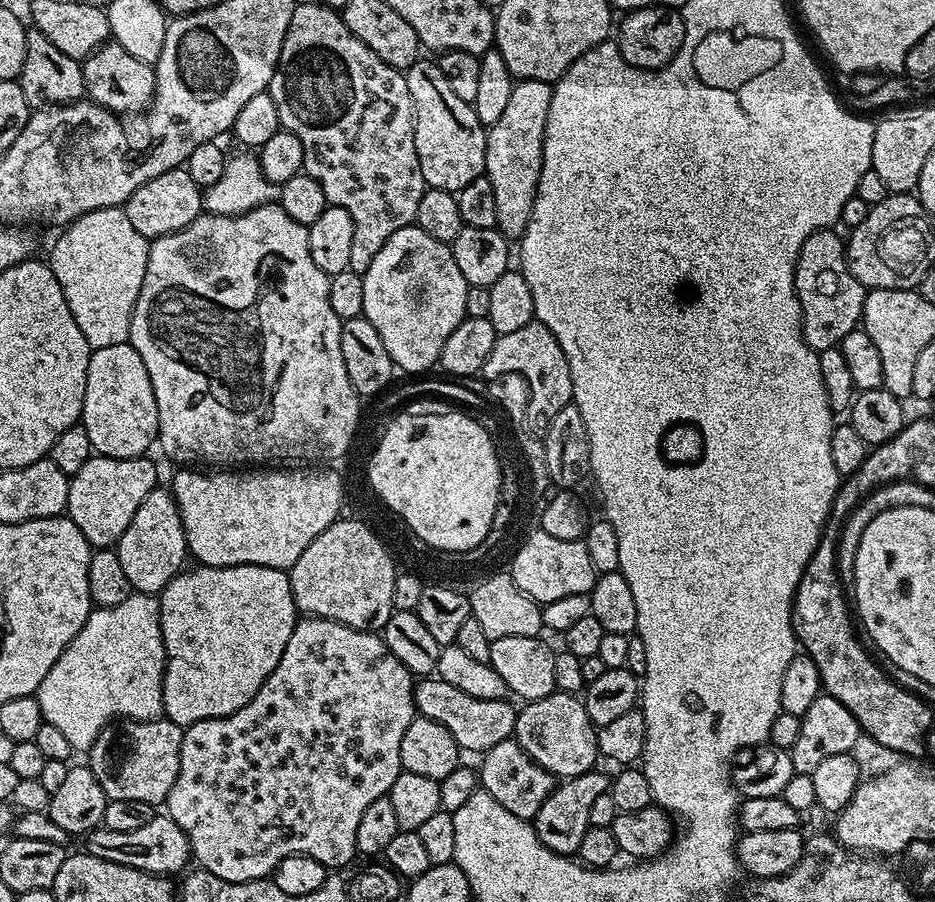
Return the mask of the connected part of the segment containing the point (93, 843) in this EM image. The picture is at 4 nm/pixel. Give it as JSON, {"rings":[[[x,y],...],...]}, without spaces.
{"rings":[[[166,814],[156,815],[139,830],[110,830],[101,826],[87,833],[87,840],[86,850],[94,858],[106,858],[106,862],[118,862],[122,866],[130,866],[143,872],[153,872],[156,876],[171,877],[172,872],[183,873],[189,867],[187,864],[190,864],[192,855],[190,842],[182,826],[178,826],[178,822],[174,822]]]}

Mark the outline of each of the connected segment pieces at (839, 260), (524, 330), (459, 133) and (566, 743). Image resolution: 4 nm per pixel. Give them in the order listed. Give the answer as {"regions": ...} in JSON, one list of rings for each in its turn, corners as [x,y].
{"regions":[[[[825,230],[810,234],[810,238],[806,238],[806,242],[798,254],[794,282],[804,323],[804,341],[818,354],[822,350],[837,347],[842,342],[842,338],[846,338],[846,334],[850,334],[850,330],[858,327],[864,315],[866,289],[860,285],[858,278],[854,278],[854,274],[850,274],[848,259],[844,256],[845,247],[845,241],[836,233],[836,230]]],[[[533,322],[510,334],[497,336],[494,350],[490,350],[490,358],[486,358],[484,363],[483,379],[491,382],[497,374],[504,372],[504,368],[520,368],[520,372],[532,380],[532,396],[536,396],[536,404],[532,404],[532,408],[536,408],[536,416],[544,416],[544,412],[548,412],[553,419],[562,406],[572,403],[572,379],[566,354],[562,354],[562,346],[558,346],[554,334],[550,334],[546,326]]],[[[421,58],[407,70],[414,106],[414,146],[422,166],[422,178],[429,188],[461,192],[474,178],[485,175],[486,128],[475,116],[473,105],[462,102],[442,75],[435,59]]],[[[551,692],[541,700],[529,700],[516,713],[514,739],[557,778],[571,778],[593,771],[597,767],[596,725],[590,722],[586,706],[579,695],[571,692]]]]}

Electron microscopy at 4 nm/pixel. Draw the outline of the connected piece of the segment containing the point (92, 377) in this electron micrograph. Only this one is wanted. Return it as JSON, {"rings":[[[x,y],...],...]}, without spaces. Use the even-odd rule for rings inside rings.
{"rings":[[[130,342],[93,351],[86,370],[82,423],[86,434],[90,434],[93,453],[110,458],[134,458],[144,456],[151,444],[153,447],[160,431],[158,402],[154,398],[154,386],[150,386],[146,362],[142,362],[142,354]]]}

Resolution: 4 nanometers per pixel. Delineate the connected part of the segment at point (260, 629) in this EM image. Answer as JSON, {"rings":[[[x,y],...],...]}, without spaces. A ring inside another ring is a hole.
{"rings":[[[239,564],[229,568],[192,566],[181,571],[158,594],[162,642],[166,650],[162,682],[163,715],[181,726],[222,718],[242,710],[254,694],[270,678],[298,619],[292,587],[283,568]]]}

